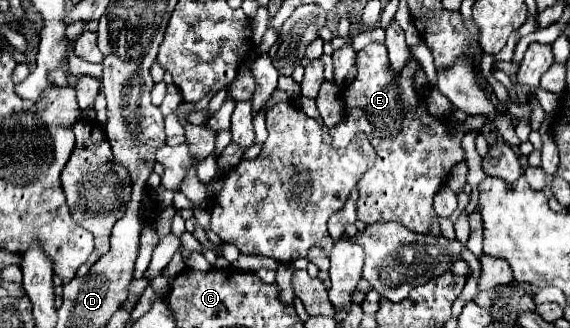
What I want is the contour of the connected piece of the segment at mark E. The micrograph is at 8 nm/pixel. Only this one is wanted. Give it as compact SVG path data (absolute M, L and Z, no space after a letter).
M369 43L365 49L357 53L357 77L355 81L345 89L345 117L339 127L333 127L331 133L359 133L363 131L367 137L371 137L371 145L377 153L377 163L363 179L357 183L359 199L357 199L357 219L365 225L369 223L387 223L395 221L403 227L407 227L413 233L429 233L429 235L441 235L439 221L433 211L433 195L439 191L441 183L445 183L449 171L453 165L465 161L463 149L461 149L461 137L463 133L451 133L449 127L431 117L423 99L413 89L413 75L415 67L419 63L411 59L407 65L407 71L403 75L391 75L389 63L387 63L387 49L379 43Z

